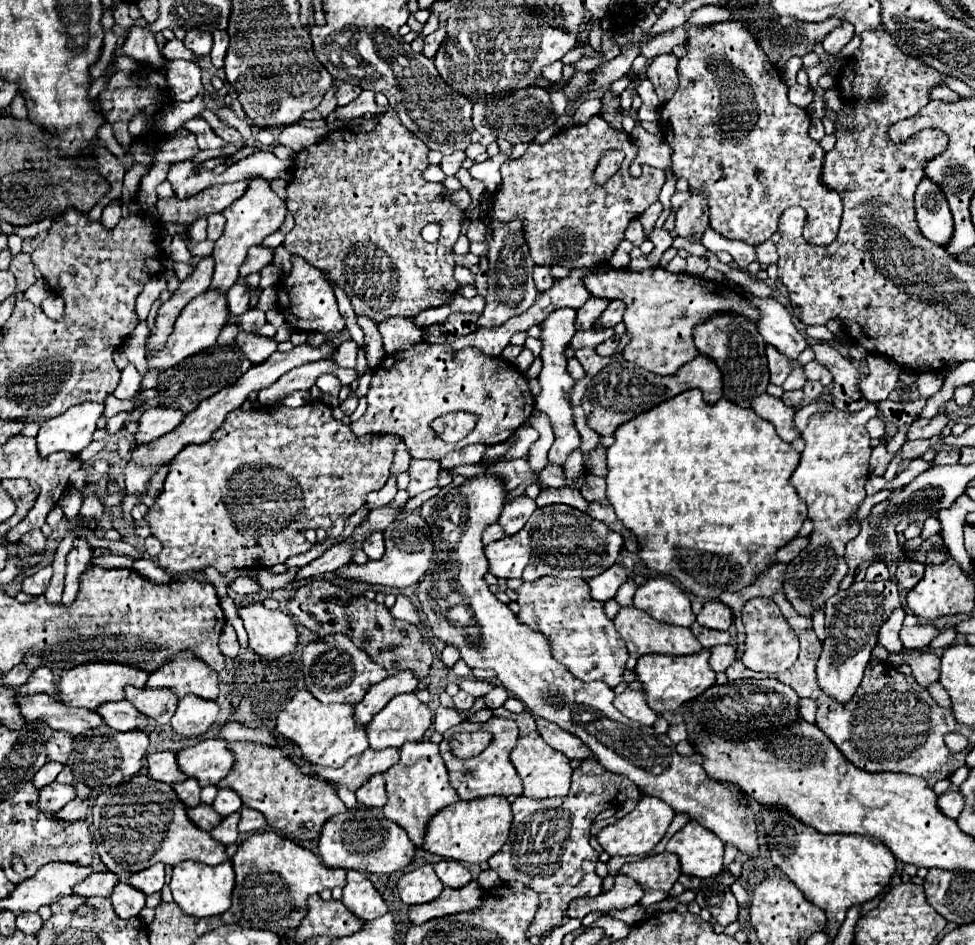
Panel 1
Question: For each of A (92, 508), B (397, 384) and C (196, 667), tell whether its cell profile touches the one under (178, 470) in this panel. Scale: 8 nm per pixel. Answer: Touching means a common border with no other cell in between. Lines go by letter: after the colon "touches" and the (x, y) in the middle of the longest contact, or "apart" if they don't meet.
A: apart
B: touches (373, 434)
C: apart

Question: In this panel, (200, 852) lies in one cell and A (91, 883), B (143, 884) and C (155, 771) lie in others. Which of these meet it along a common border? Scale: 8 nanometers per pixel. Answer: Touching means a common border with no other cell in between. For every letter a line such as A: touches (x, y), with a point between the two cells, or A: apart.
A: touches (114, 874)
B: touches (145, 869)
C: touches (158, 781)

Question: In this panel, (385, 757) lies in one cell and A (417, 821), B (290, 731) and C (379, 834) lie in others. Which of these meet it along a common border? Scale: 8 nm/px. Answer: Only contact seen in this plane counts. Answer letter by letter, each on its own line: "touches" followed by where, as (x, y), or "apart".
A: touches (395, 764)
B: touches (339, 766)
C: apart

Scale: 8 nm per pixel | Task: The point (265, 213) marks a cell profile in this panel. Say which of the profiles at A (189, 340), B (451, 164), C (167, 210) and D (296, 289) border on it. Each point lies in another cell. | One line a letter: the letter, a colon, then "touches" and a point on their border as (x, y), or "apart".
A: touches (218, 289)
B: apart
C: touches (238, 197)
D: apart

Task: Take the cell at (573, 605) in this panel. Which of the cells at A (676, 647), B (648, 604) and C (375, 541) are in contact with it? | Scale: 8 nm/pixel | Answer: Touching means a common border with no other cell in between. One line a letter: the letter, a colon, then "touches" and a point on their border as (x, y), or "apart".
A: touches (621, 637)
B: apart
C: apart

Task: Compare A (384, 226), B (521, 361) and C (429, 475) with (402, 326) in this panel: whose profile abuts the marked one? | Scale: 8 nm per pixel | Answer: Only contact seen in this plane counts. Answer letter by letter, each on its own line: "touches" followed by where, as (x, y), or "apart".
A: touches (396, 316)
B: apart
C: apart

